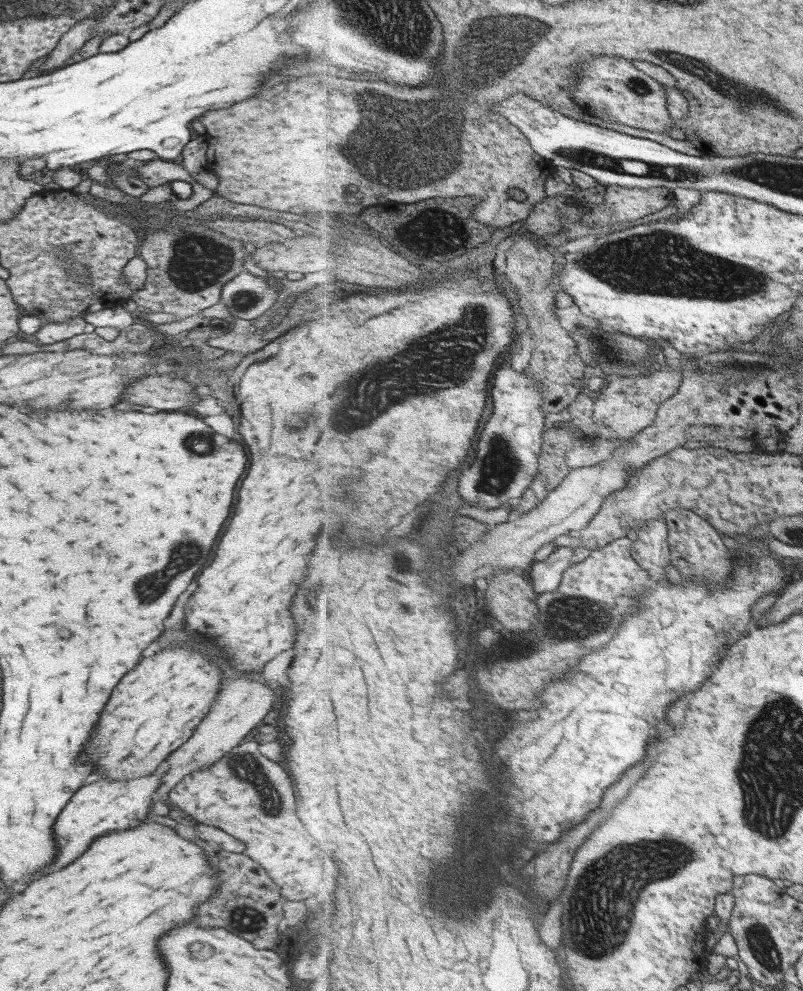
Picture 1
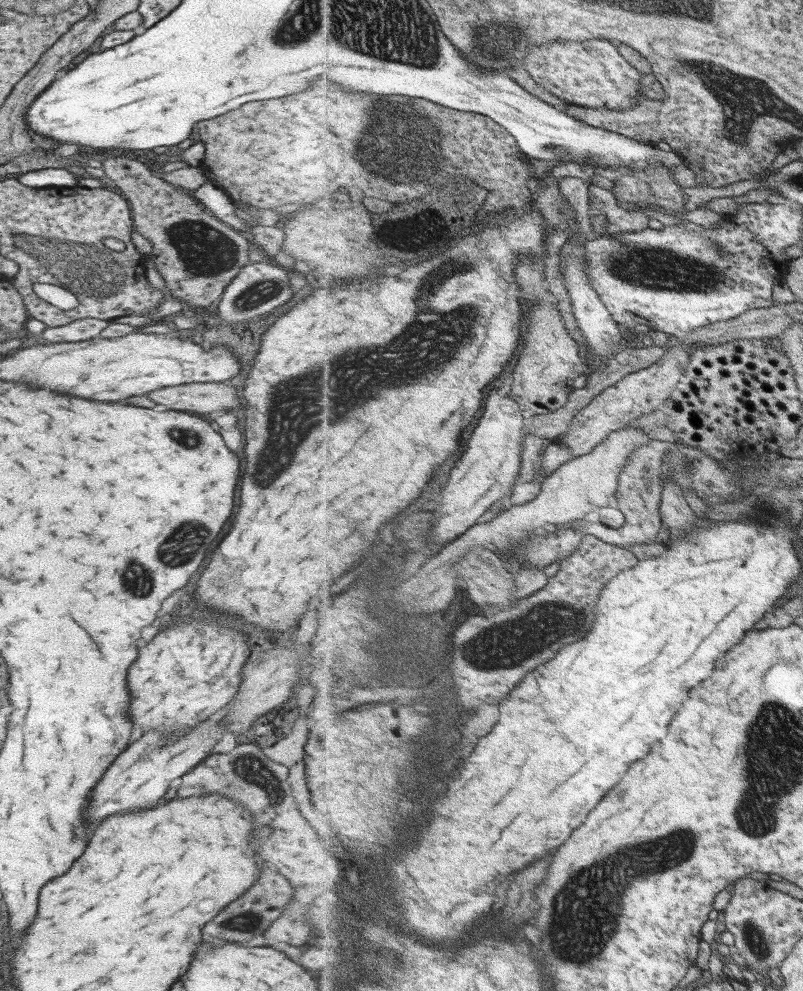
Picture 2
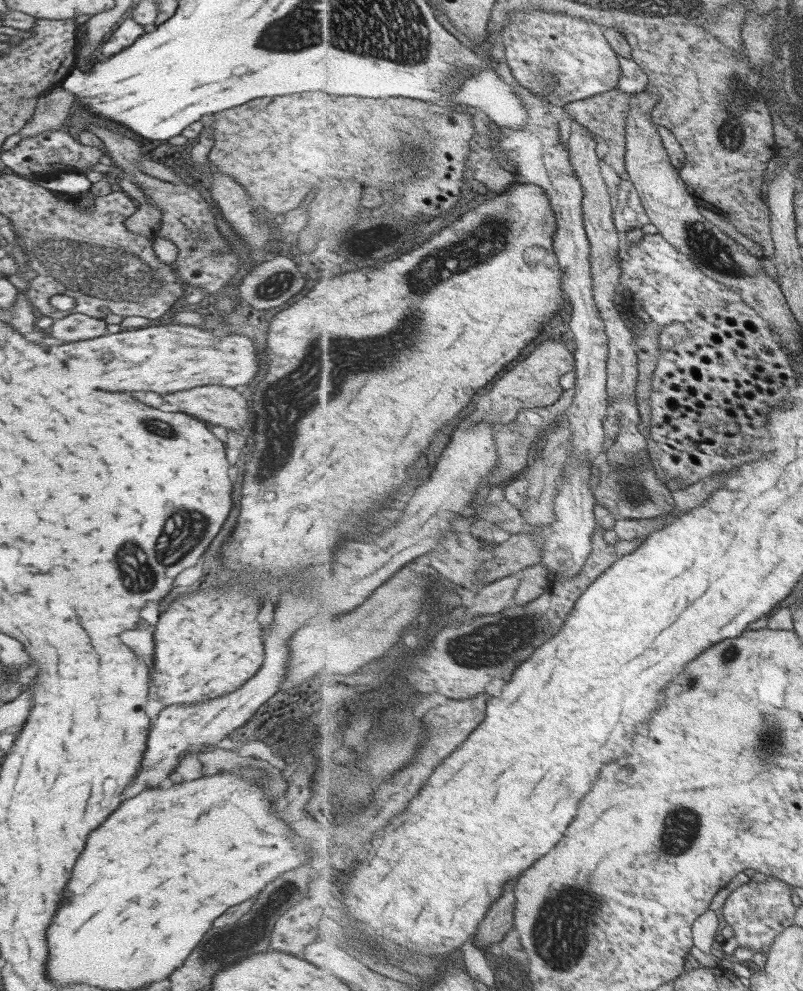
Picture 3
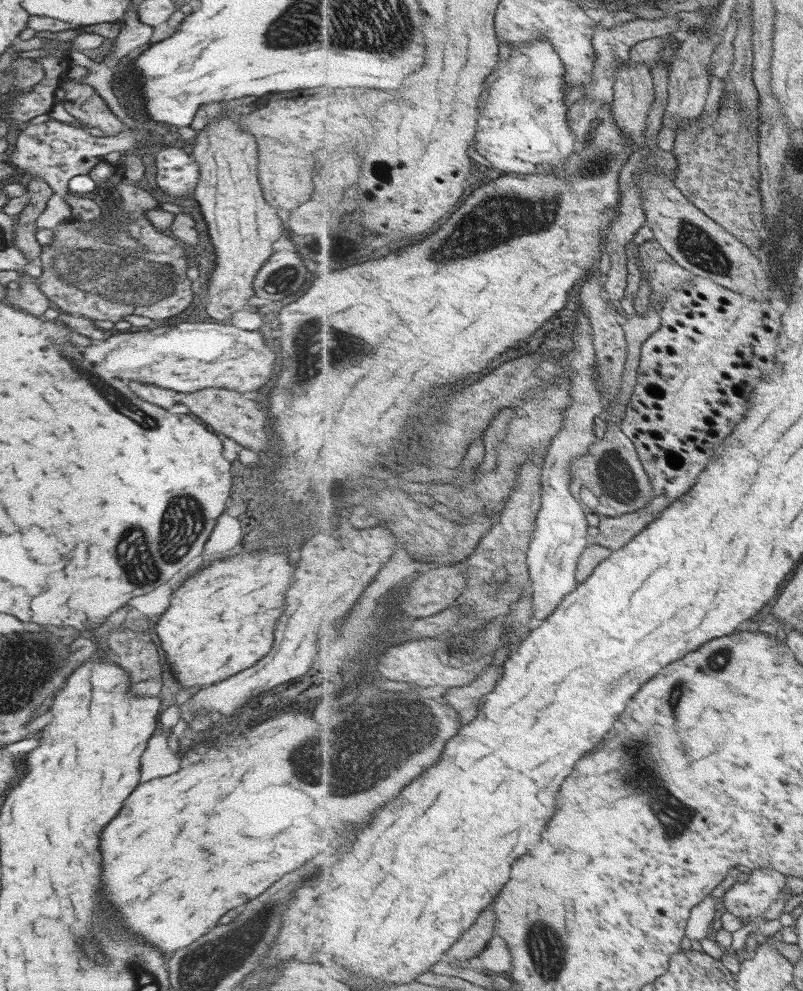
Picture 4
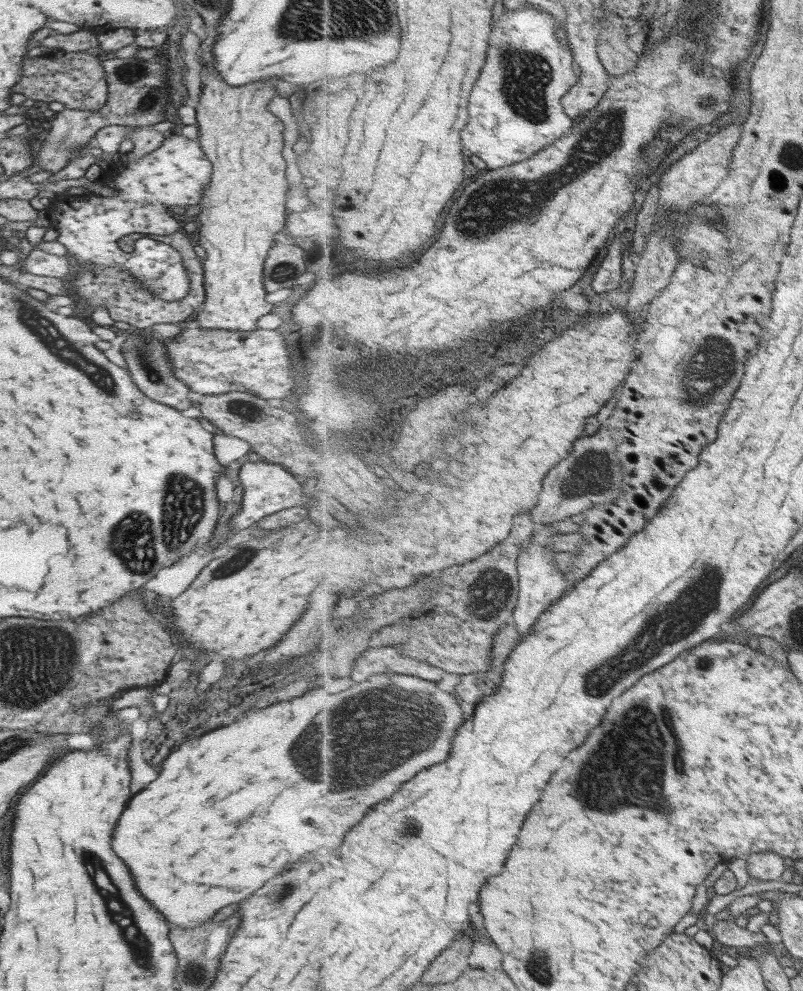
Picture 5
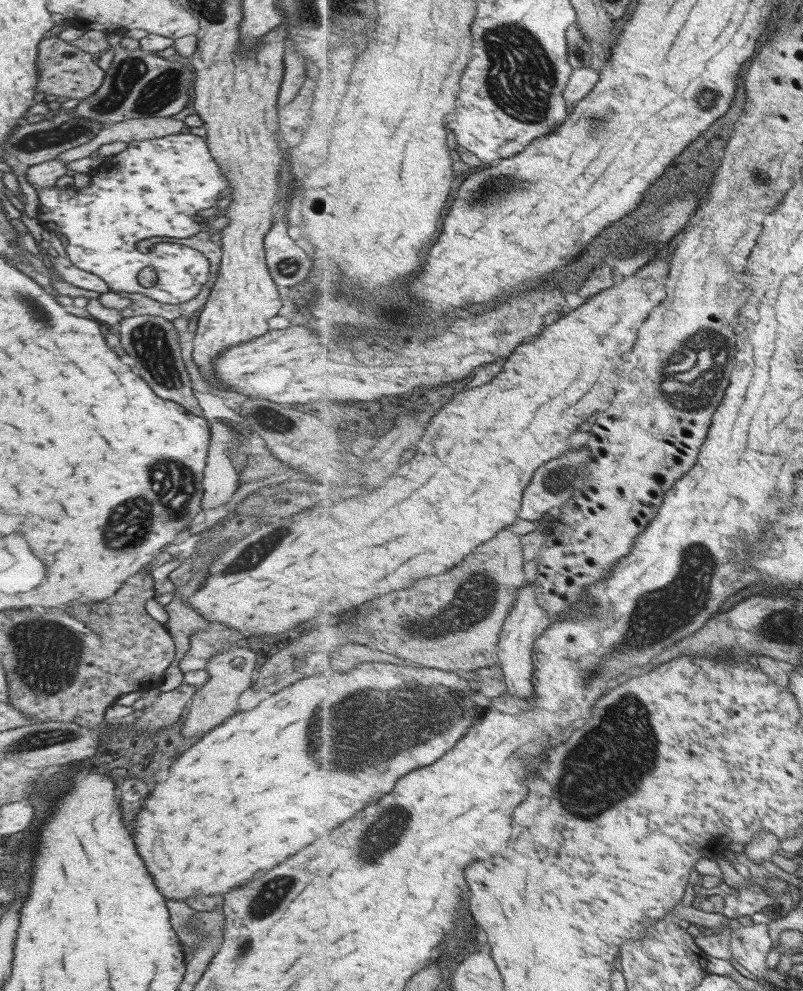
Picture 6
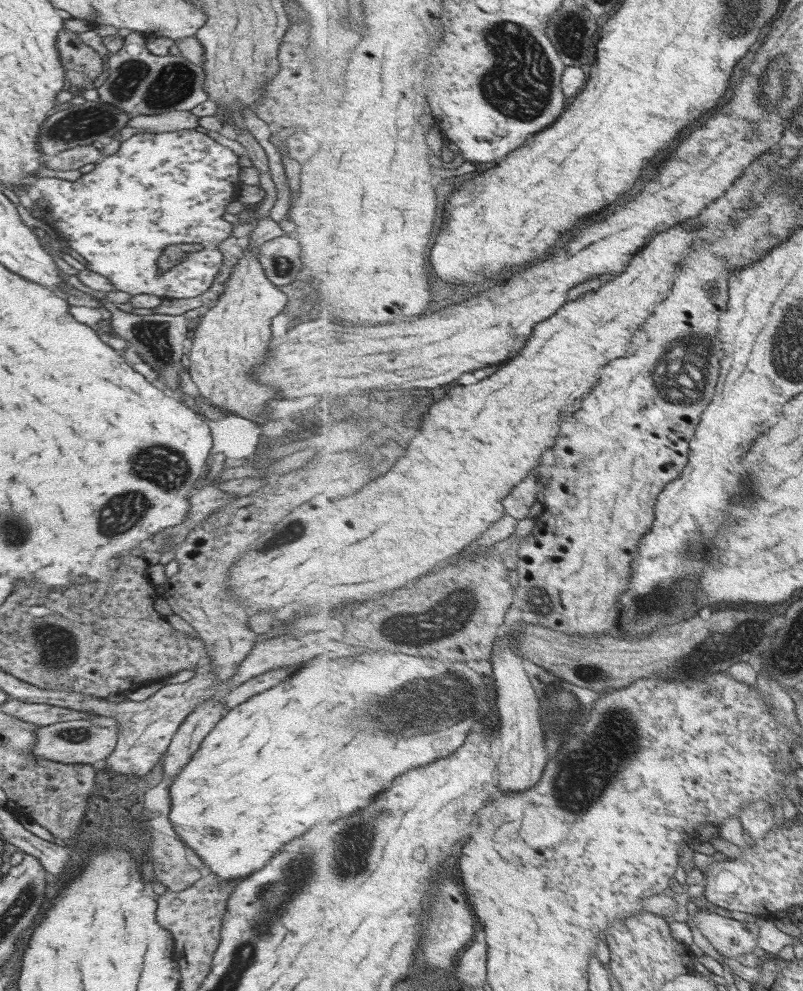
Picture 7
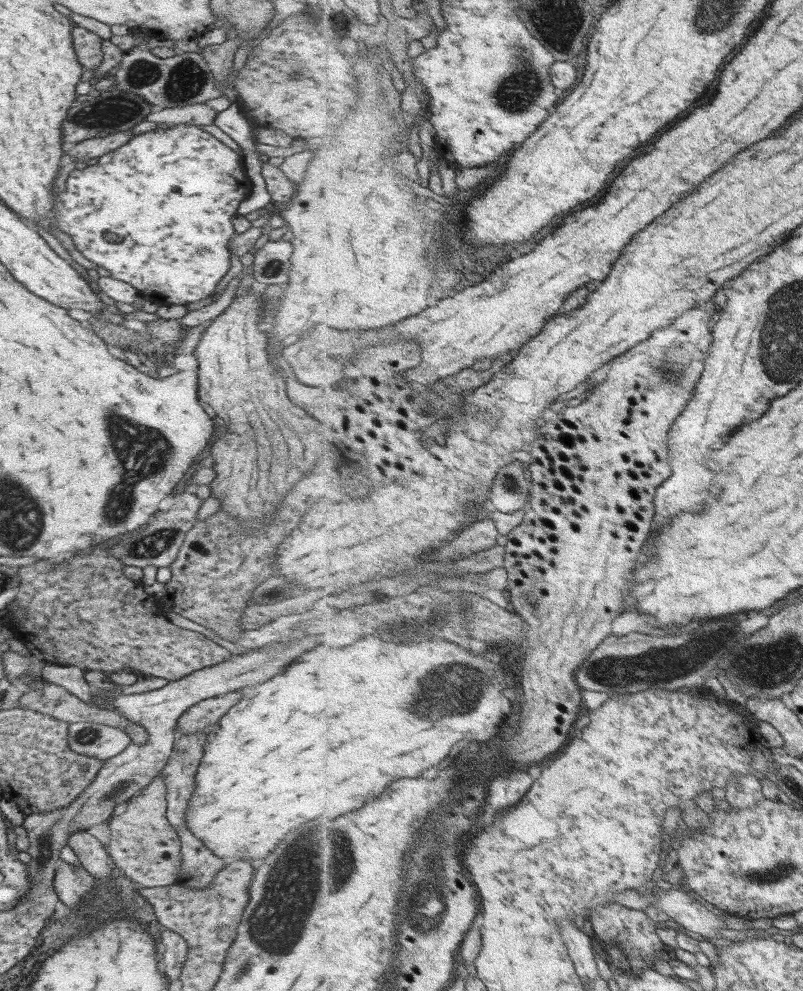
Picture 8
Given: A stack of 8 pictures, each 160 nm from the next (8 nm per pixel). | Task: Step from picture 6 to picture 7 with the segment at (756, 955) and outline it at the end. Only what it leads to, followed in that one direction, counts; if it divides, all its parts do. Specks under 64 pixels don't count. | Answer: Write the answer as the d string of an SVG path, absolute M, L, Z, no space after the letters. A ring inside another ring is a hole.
M698 909L693 923L724 956L734 959L741 954L760 953L760 928L755 922L729 919L706 909Z

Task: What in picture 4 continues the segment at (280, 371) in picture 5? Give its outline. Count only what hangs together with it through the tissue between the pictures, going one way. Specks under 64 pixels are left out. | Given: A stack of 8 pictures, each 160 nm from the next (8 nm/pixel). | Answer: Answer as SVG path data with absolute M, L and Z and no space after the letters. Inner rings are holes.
M183 322L176 326L161 326L141 332L112 332L106 339L93 342L93 346L81 348L81 354L81 362L101 362L101 368L107 370L113 378L117 376L119 380L134 380L185 394L206 388L234 390L237 393L265 391L275 362L275 353L264 342L261 333L210 322Z

